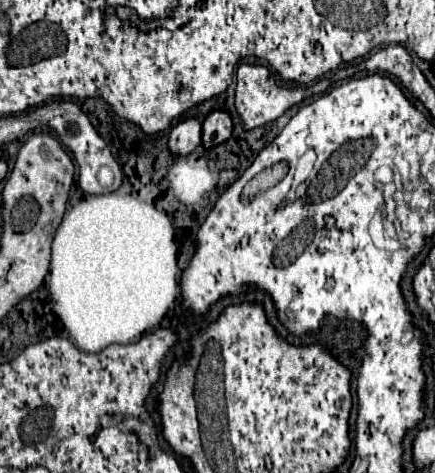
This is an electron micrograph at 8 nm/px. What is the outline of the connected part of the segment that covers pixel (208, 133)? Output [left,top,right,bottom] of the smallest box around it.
[203,111,233,149]

